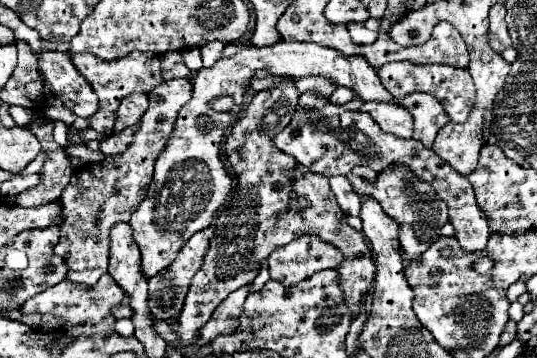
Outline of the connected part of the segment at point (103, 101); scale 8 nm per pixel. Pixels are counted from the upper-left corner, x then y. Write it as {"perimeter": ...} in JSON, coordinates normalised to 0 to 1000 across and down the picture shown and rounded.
{"perimeter":[[[244,145],[233,162],[222,168],[188,168],[173,151],[136,151],[132,173],[140,179],[140,190],[147,196],[147,207],[158,212],[158,223],[169,235],[169,246],[177,251],[181,274],[184,274],[184,302],[181,318],[173,318],[173,330],[166,330],[166,358],[192,369],[192,374],[207,374],[210,369],[210,346],[214,346],[214,324],[218,324],[218,296],[225,285],[225,274],[248,263],[248,257],[277,257],[289,240],[296,240],[304,229],[300,212],[300,190],[296,190],[296,156],[292,151],[270,151],[270,145]]]}

